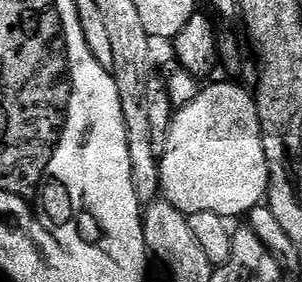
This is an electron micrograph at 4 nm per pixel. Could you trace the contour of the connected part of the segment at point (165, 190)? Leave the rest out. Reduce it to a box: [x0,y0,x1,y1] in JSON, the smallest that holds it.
[160,84,268,218]

